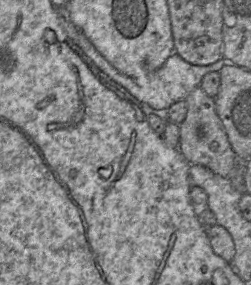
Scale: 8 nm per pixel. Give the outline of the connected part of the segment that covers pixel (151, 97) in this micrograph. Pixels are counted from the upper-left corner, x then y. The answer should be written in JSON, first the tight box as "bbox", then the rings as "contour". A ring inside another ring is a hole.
{"bbox":[78,31,233,113],"contour":[[[80,31],[78,45],[93,66],[103,76],[114,84],[122,87],[128,93],[133,93],[134,95],[132,96],[140,103],[146,103],[158,113],[165,112],[175,102],[185,100],[186,97],[200,85],[202,78],[207,73],[213,71],[219,72],[224,65],[233,64],[230,60],[220,59],[217,62],[206,66],[193,65],[186,62],[179,54],[174,52],[159,69],[148,73],[145,76],[125,76],[124,74],[119,73],[117,69],[112,68],[114,63],[110,61],[107,62],[106,57],[101,54],[94,44]]]}

